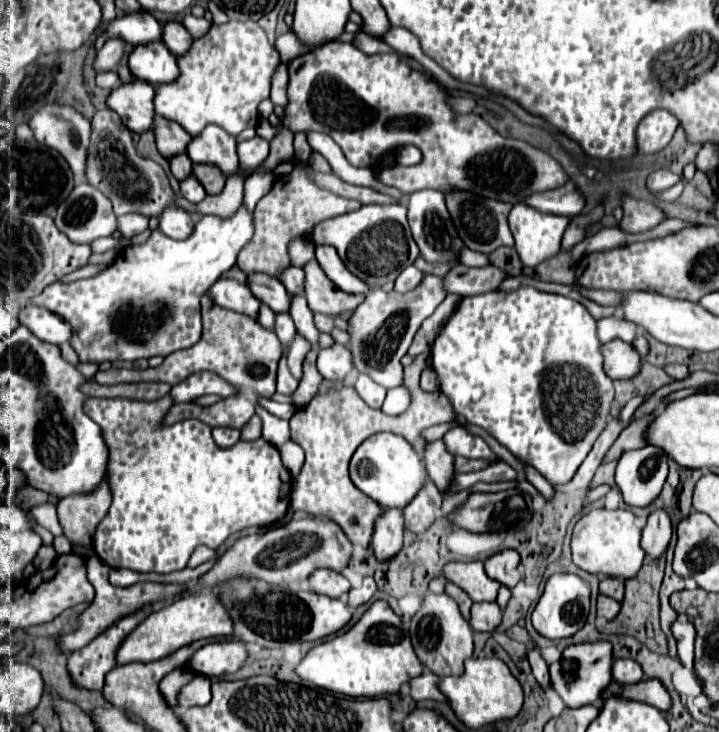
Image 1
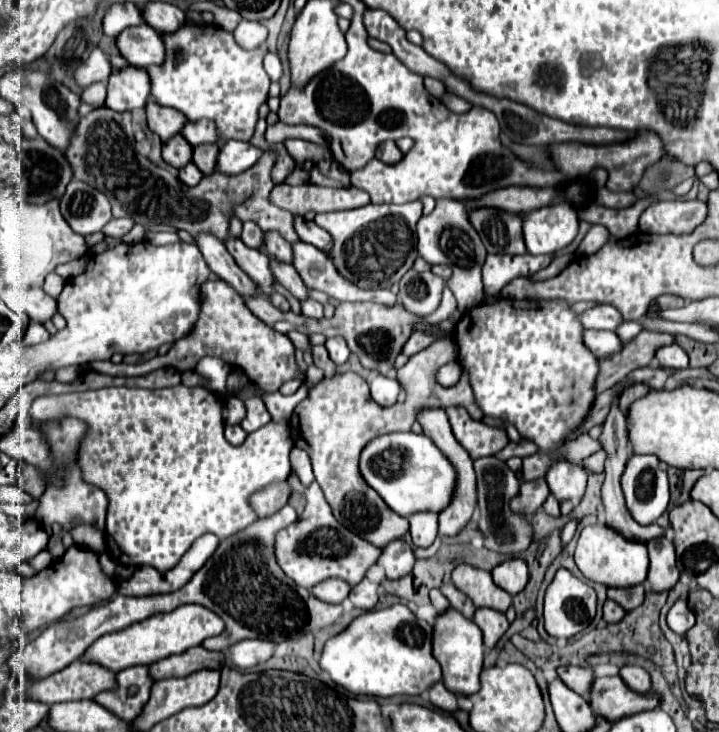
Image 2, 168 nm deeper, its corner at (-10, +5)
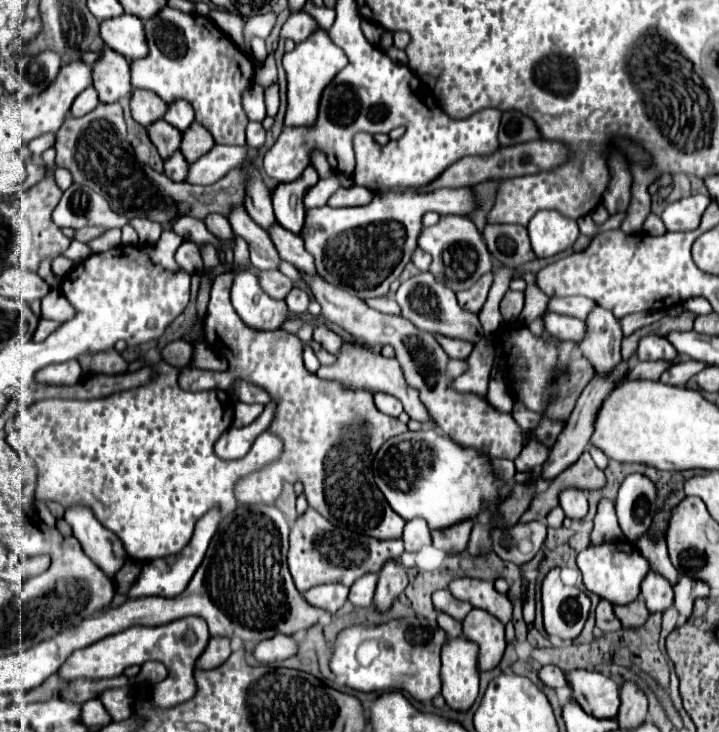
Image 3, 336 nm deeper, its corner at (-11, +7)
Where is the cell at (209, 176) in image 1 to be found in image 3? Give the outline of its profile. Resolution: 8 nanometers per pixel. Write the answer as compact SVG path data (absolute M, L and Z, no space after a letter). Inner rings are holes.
M194 122L192 126L188 126L182 132L182 142L180 142L180 152L186 158L186 162L198 160L200 156L204 156L204 152L208 152L214 146L212 134L206 132L198 122Z

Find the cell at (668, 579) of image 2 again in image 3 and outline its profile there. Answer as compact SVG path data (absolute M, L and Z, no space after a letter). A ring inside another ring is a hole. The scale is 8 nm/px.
M648 572L648 576L642 582L642 592L640 594L642 594L650 614L652 612L666 612L674 602L672 586L668 584L668 580L664 580L656 572Z

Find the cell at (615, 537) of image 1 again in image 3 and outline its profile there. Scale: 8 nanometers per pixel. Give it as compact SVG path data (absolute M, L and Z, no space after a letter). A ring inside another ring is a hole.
M606 542L588 546L584 552L578 554L578 568L584 576L586 590L600 596L602 600L608 600L614 606L634 602L640 594L640 584L650 570L638 548L628 542Z

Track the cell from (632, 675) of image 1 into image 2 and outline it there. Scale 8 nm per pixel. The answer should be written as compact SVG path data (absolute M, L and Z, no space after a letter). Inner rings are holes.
M623 666L619 676L623 678L623 682L631 690L637 690L637 692L643 692L643 694L651 692L651 678L649 678L649 672L645 668L641 668L641 666Z

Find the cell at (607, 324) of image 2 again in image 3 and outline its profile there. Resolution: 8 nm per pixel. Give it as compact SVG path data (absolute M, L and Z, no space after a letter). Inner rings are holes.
M564 296L564 298L550 298L548 302L548 310L556 312L556 314L564 314L564 316L574 316L584 320L586 314L594 308L596 304L584 296Z

